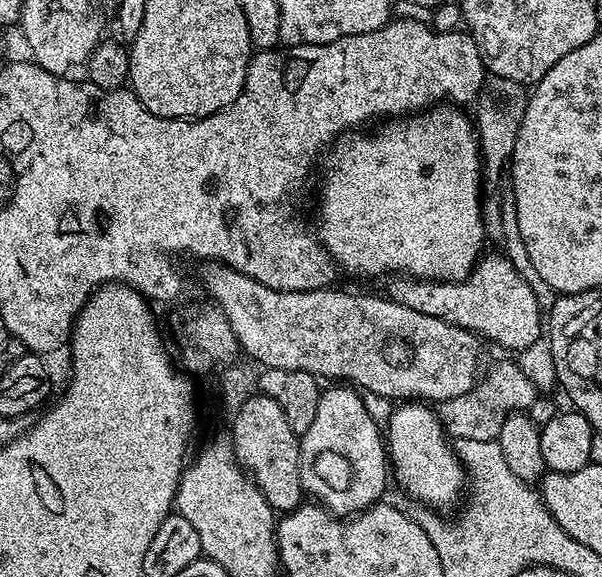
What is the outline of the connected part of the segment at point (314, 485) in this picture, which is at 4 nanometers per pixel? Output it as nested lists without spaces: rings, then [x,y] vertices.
[[[331,384],[322,391],[313,416],[313,424],[299,439],[299,471],[301,484],[312,499],[318,500],[336,516],[354,516],[384,497],[383,489],[389,482],[389,455],[381,433],[380,423],[375,422],[363,403],[358,389],[347,384]]]

